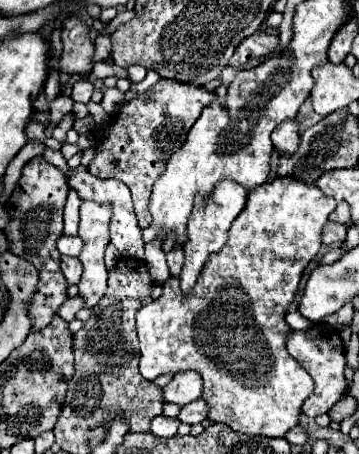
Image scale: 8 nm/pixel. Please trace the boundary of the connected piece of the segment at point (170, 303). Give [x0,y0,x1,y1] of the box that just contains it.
[136,177,336,437]

